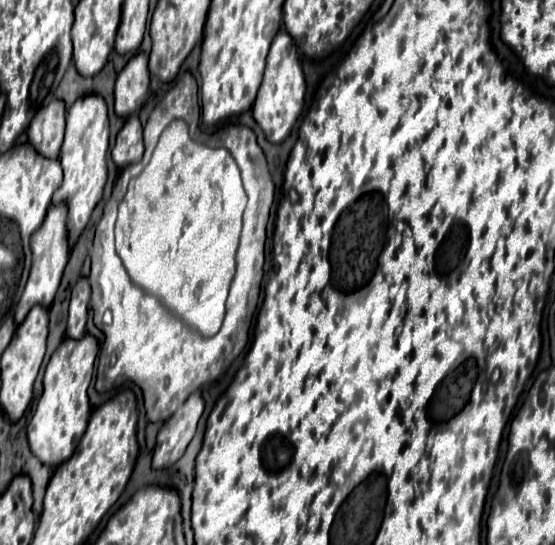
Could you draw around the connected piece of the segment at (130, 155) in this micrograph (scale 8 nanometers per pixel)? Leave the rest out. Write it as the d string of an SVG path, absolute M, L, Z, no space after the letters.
M132 114L126 124L122 126L122 130L116 134L116 142L114 148L110 150L112 160L118 168L124 168L132 162L140 162L144 152L144 144L142 144L142 124L138 120L136 114Z

